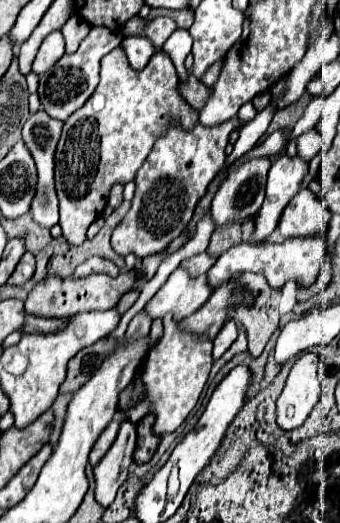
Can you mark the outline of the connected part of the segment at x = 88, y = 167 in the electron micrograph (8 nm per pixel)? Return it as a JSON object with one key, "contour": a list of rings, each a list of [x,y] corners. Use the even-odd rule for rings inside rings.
{"contour":[[[113,49],[109,55],[101,59],[101,81],[89,101],[73,113],[65,125],[59,139],[59,147],[55,153],[55,187],[59,195],[59,225],[63,229],[63,237],[69,245],[81,245],[85,241],[85,233],[89,225],[103,213],[107,205],[107,195],[113,183],[129,183],[135,179],[135,173],[147,159],[155,141],[167,131],[169,121],[179,121],[185,129],[197,125],[197,111],[185,105],[179,91],[177,71],[165,51],[153,55],[149,65],[143,71],[135,71],[129,67],[123,51]]]}

